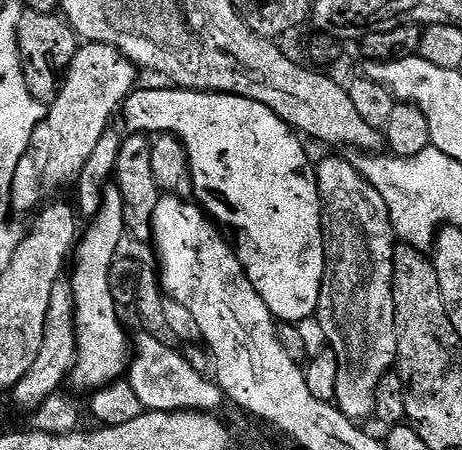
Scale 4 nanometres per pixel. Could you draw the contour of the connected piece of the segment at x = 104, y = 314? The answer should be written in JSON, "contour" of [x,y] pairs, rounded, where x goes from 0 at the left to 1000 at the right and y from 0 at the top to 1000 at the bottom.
{"contour":[[[251,413],[219,429],[219,464],[199,482],[193,509],[182,509],[162,551],[162,576],[154,587],[158,613],[158,669],[162,671],[162,724],[167,727],[167,802],[158,816],[154,853],[177,862],[186,876],[264,842],[284,807],[284,756],[271,749],[262,722],[258,678],[240,662],[240,591],[255,576],[262,531],[273,531],[266,436]]]}

